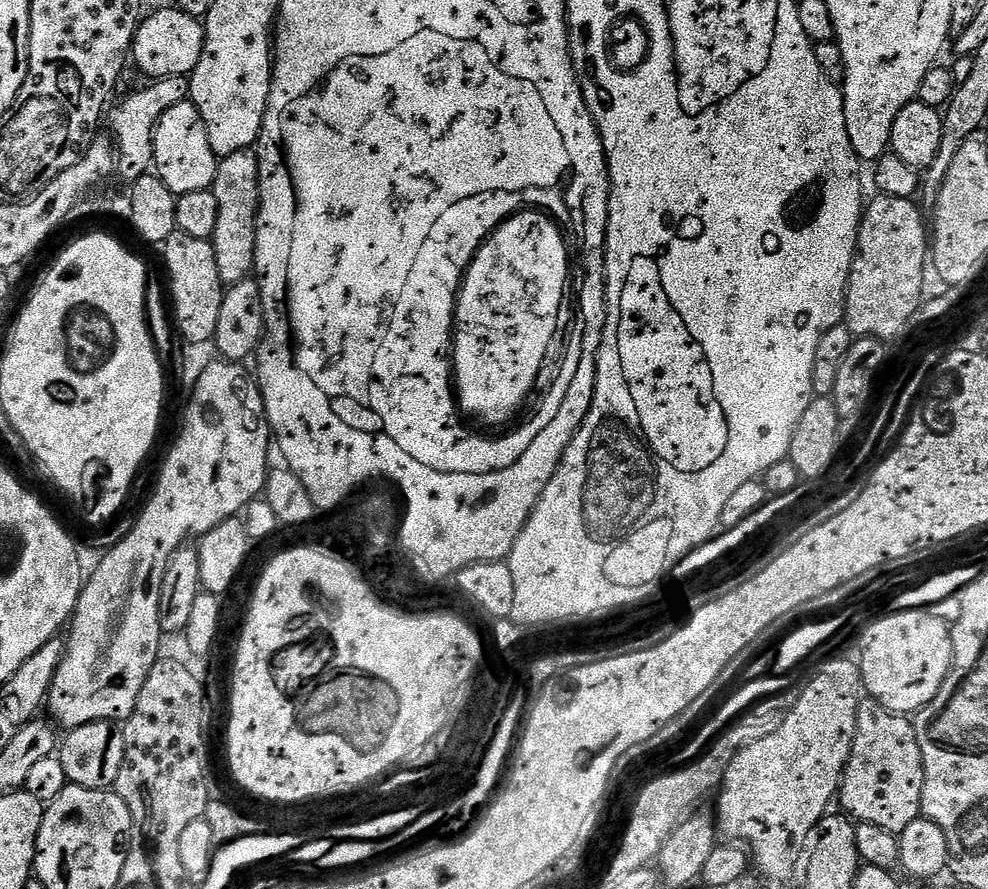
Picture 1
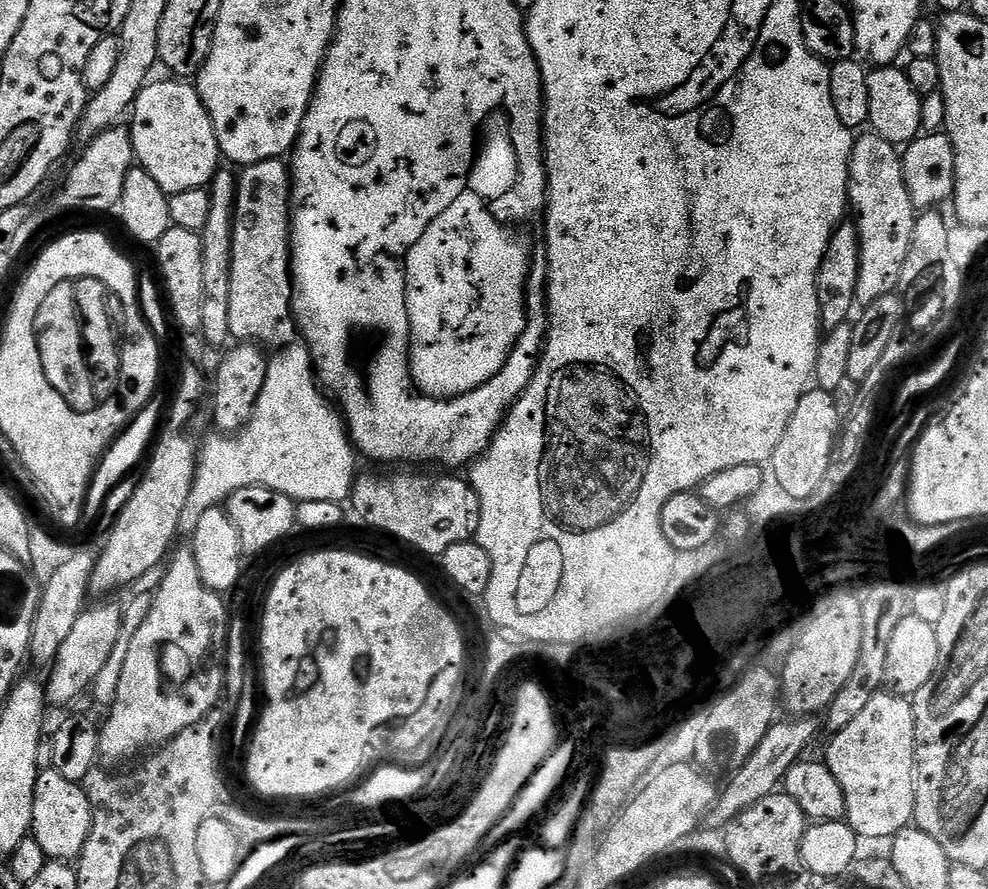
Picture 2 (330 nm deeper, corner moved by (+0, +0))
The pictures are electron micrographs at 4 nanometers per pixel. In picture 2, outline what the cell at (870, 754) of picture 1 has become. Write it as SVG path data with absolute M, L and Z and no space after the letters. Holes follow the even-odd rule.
M891 690L873 694L870 702L858 712L848 726L828 741L828 769L838 778L842 794L846 798L844 815L846 823L856 831L857 837L868 840L891 841L914 820L914 794L916 793L916 727L914 704L909 697Z

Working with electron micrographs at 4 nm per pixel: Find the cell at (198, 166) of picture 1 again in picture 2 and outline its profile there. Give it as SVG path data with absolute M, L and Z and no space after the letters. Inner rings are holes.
M153 79L145 84L130 109L130 131L139 167L146 169L162 191L173 196L182 194L182 190L208 188L221 167L222 157L200 93L183 79L167 79Z

